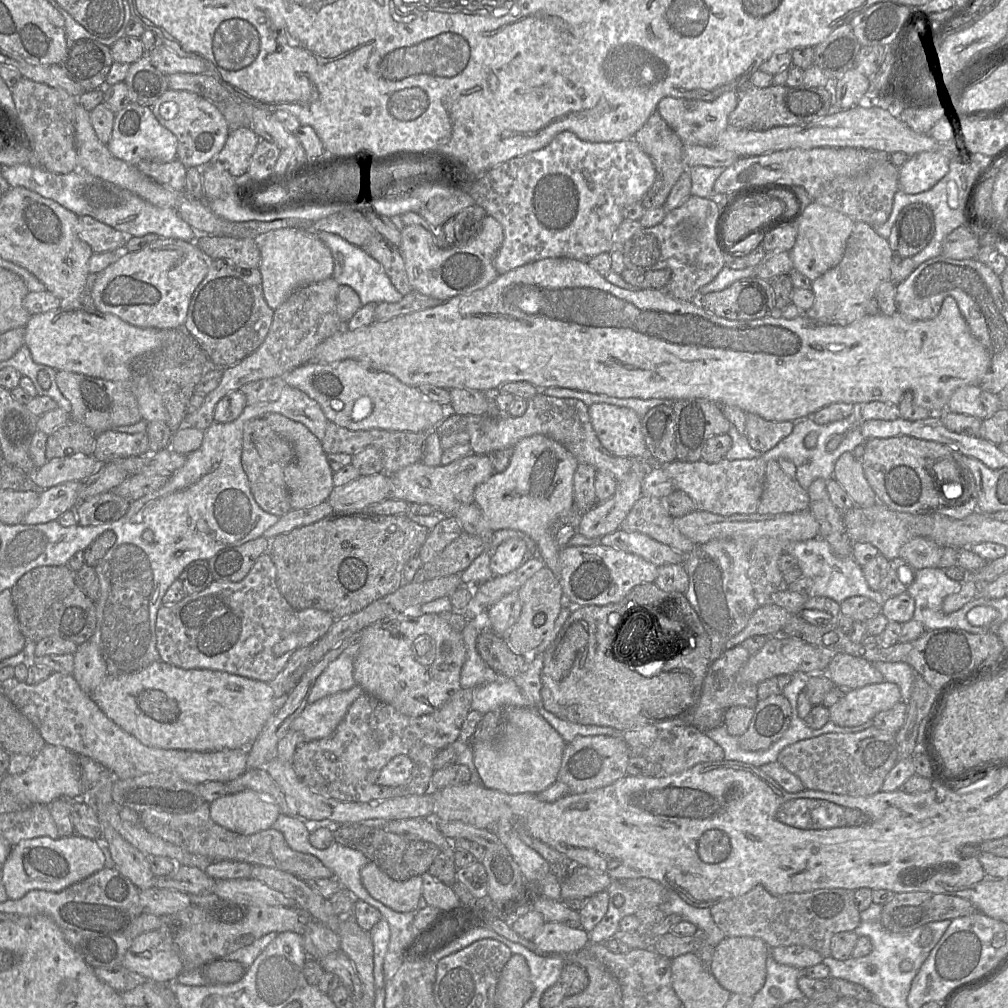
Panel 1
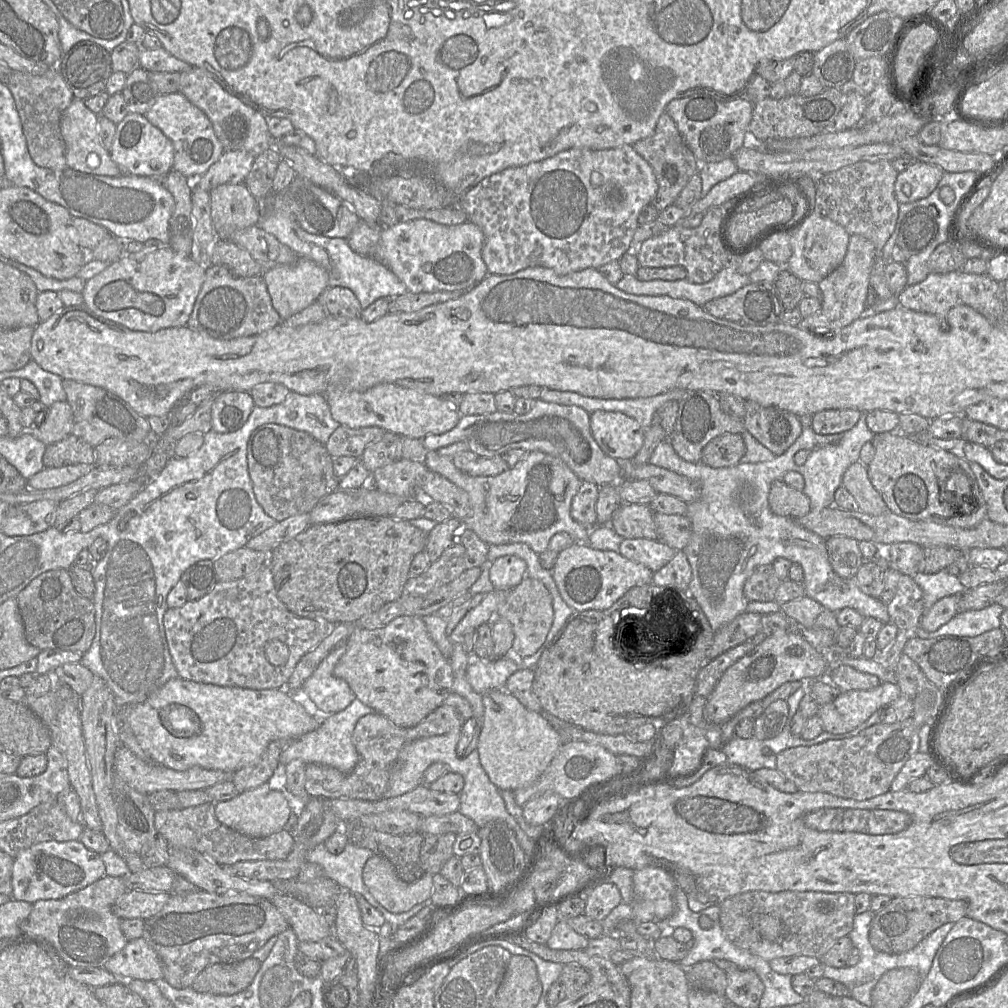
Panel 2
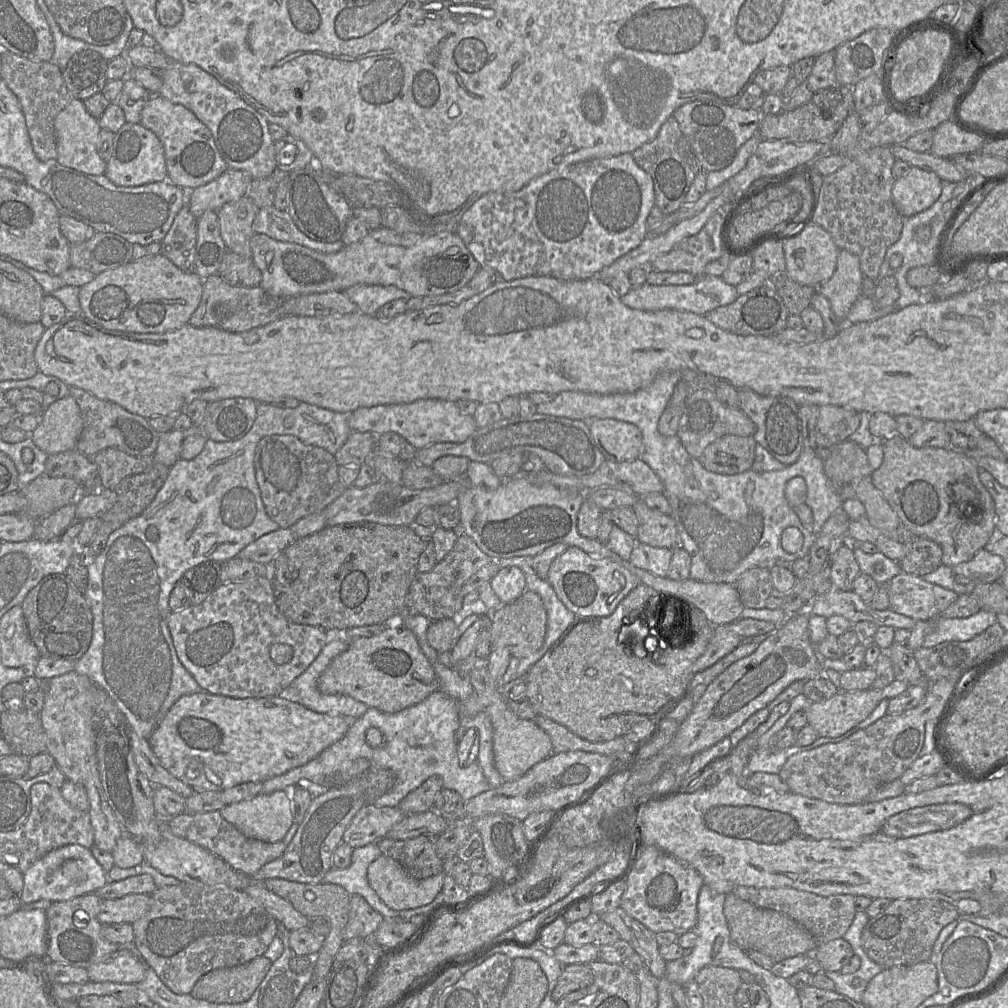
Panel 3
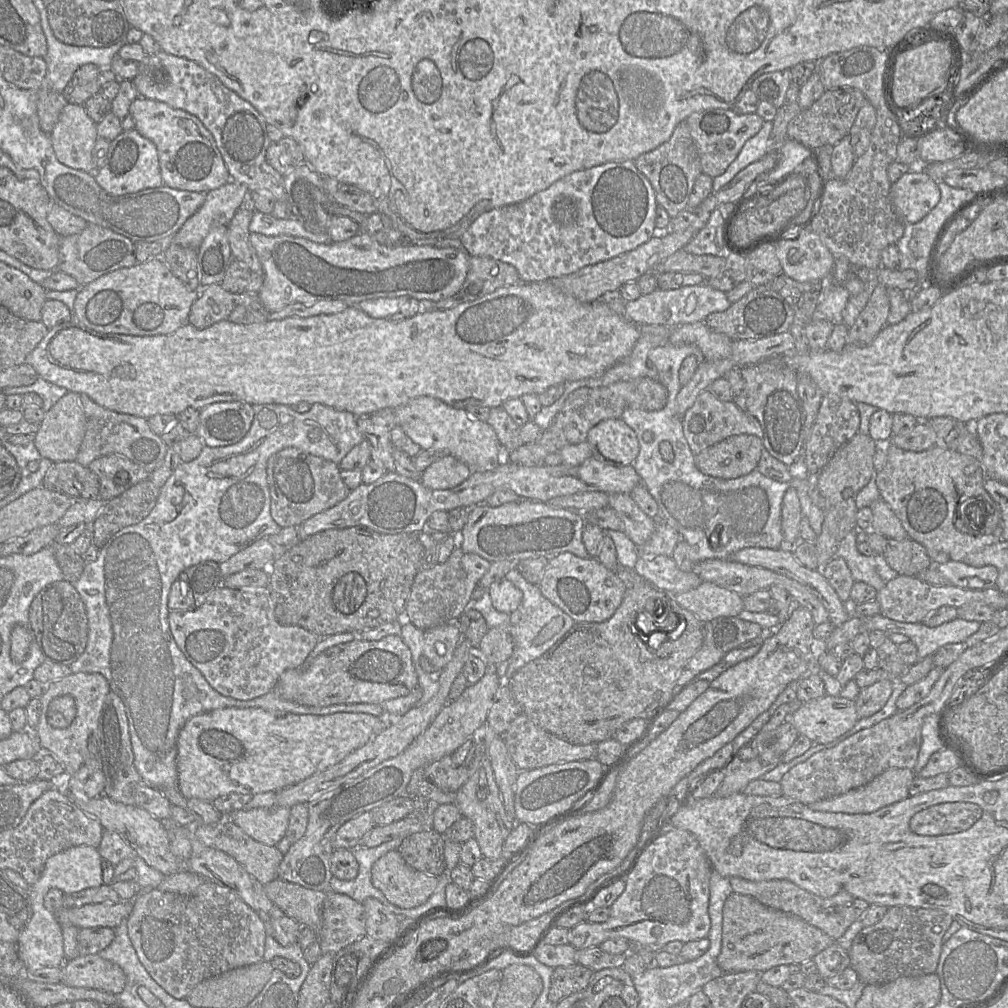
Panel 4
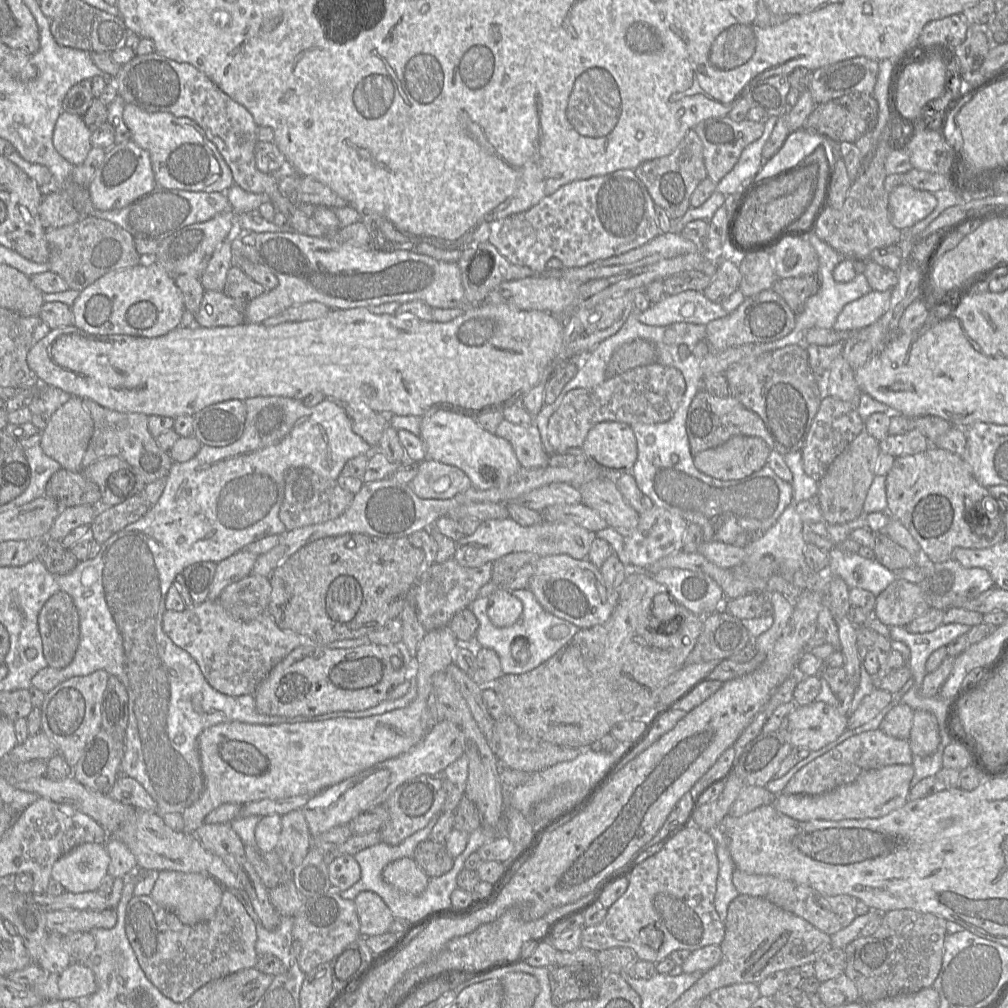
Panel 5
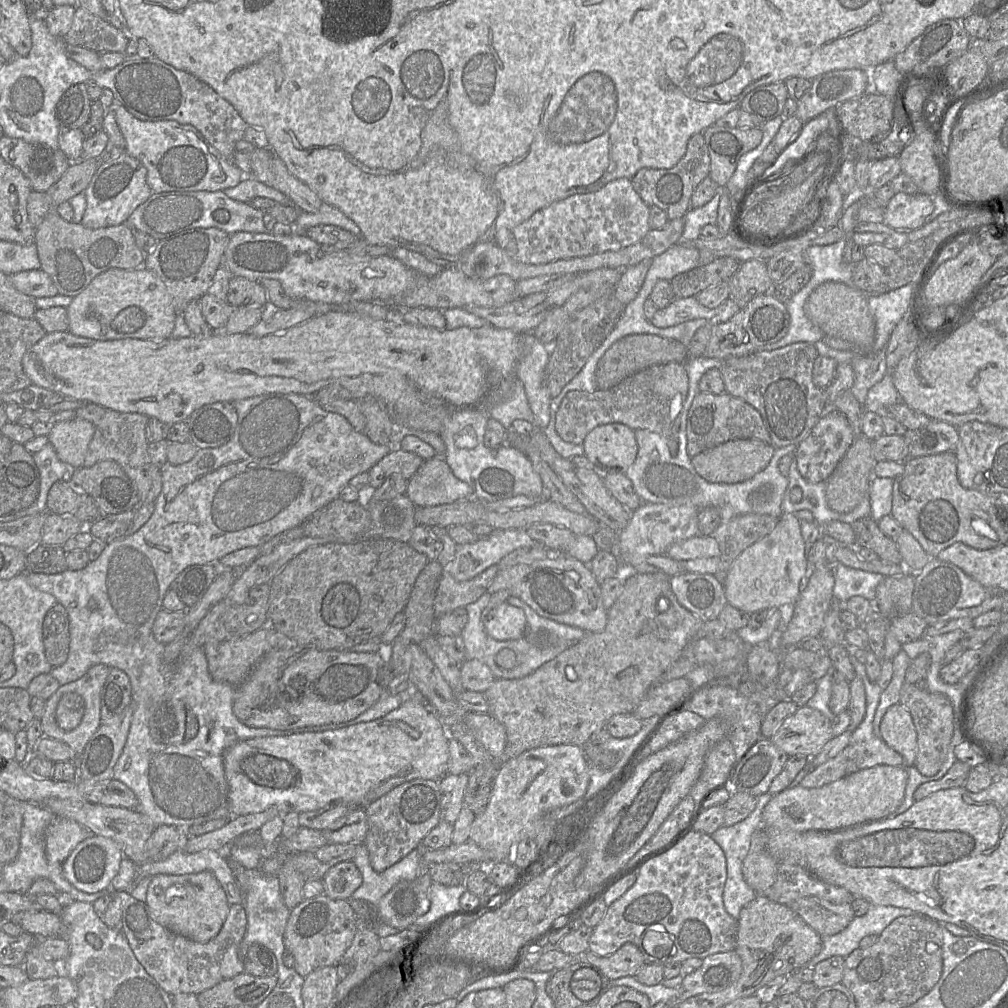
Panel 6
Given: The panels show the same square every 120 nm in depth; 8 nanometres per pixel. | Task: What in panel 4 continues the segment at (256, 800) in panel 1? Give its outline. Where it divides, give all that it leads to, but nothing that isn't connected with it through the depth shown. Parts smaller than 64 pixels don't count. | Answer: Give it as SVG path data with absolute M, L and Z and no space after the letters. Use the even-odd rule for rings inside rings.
M274 805L241 809L227 815L244 833L268 846L276 846L285 836L290 809Z

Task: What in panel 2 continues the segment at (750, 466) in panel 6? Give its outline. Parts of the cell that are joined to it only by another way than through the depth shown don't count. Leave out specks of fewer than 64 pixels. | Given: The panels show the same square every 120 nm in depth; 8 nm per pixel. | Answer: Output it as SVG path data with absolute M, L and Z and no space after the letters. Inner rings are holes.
M723 433L711 439L703 448L701 462L713 467L731 467L740 463L746 452L741 434Z

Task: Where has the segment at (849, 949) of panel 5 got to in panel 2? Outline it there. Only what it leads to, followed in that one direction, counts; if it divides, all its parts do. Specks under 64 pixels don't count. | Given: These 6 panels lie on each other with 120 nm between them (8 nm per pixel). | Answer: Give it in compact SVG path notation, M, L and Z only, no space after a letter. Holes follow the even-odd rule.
M897 897L884 909L874 913L870 923L868 939L878 952L896 955L907 952L924 938L946 923L956 923L967 914L964 900L951 900L936 897Z

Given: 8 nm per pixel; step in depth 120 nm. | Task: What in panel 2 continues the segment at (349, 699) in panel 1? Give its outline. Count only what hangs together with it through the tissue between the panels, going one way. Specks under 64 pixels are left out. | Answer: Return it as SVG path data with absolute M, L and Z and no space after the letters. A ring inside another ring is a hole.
M355 698L344 710L321 716L319 726L298 739L289 741L281 752L279 763L286 766L294 759L300 759L305 764L316 763L333 767L343 773L351 772L358 763L358 753L352 742L353 731L357 721L370 713L375 712L372 708L366 706L358 698Z

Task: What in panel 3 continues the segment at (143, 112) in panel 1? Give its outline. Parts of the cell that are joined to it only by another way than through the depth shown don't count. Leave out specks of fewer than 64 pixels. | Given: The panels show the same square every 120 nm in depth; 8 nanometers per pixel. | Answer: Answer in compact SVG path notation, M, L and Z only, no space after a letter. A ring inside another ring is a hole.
M126 122L114 133L110 158L106 161L104 175L117 186L140 186L167 180L164 147L154 132L140 123Z

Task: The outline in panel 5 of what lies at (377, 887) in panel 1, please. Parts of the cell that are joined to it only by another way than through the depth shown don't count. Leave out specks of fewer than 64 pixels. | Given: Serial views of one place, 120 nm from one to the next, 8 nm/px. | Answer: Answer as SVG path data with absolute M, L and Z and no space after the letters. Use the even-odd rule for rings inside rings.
M401 858L389 863L382 872L383 879L401 893L420 895L427 887L429 877L413 858Z

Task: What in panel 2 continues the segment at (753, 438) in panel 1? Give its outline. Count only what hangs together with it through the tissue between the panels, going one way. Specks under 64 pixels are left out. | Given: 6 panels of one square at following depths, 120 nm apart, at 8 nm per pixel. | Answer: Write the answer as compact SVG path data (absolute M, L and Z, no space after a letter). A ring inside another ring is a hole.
M745 401L746 430L775 456L783 454L800 436L804 423L797 415Z

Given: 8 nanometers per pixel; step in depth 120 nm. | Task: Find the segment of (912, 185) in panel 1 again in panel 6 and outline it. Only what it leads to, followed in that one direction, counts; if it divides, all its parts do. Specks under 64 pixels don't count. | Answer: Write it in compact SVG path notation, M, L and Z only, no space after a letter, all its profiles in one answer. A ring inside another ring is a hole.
M898 192L884 208L883 223L896 230L917 229L924 225L933 210L931 196L922 192Z

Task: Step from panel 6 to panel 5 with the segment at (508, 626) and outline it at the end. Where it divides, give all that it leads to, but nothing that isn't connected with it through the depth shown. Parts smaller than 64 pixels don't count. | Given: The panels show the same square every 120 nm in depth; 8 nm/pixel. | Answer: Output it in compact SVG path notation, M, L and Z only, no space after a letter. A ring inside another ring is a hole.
M497 587L487 598L487 614L493 625L508 627L521 618L522 602L504 587Z

